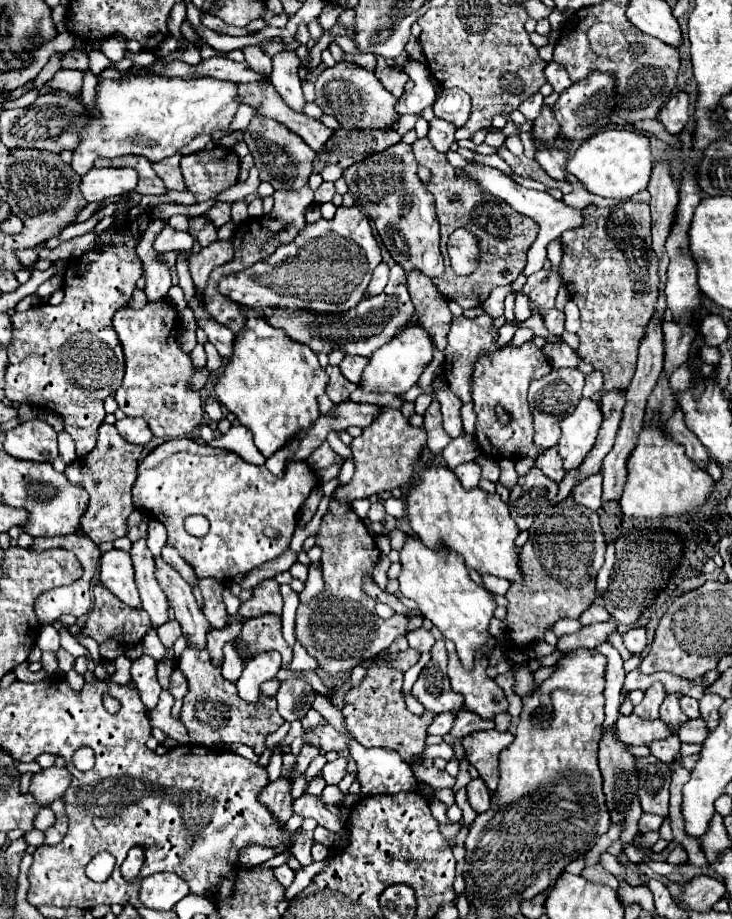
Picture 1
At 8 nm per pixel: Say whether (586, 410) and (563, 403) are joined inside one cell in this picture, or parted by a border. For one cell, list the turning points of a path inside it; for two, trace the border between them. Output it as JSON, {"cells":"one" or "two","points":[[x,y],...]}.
{"cells":"two","points":[[557,447],[559,437],[561,436],[560,424],[562,420],[565,420],[574,413],[582,397]]}

